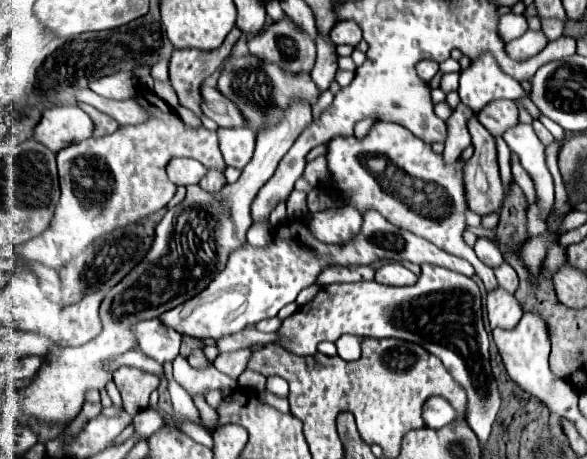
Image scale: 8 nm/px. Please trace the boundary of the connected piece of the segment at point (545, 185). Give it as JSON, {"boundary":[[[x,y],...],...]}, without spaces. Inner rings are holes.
{"boundary":[[[516,124],[514,128],[508,128],[502,138],[510,146],[510,150],[520,156],[522,166],[534,180],[536,196],[544,208],[544,218],[546,218],[554,204],[554,182],[546,166],[544,144],[536,138],[532,124]]]}

